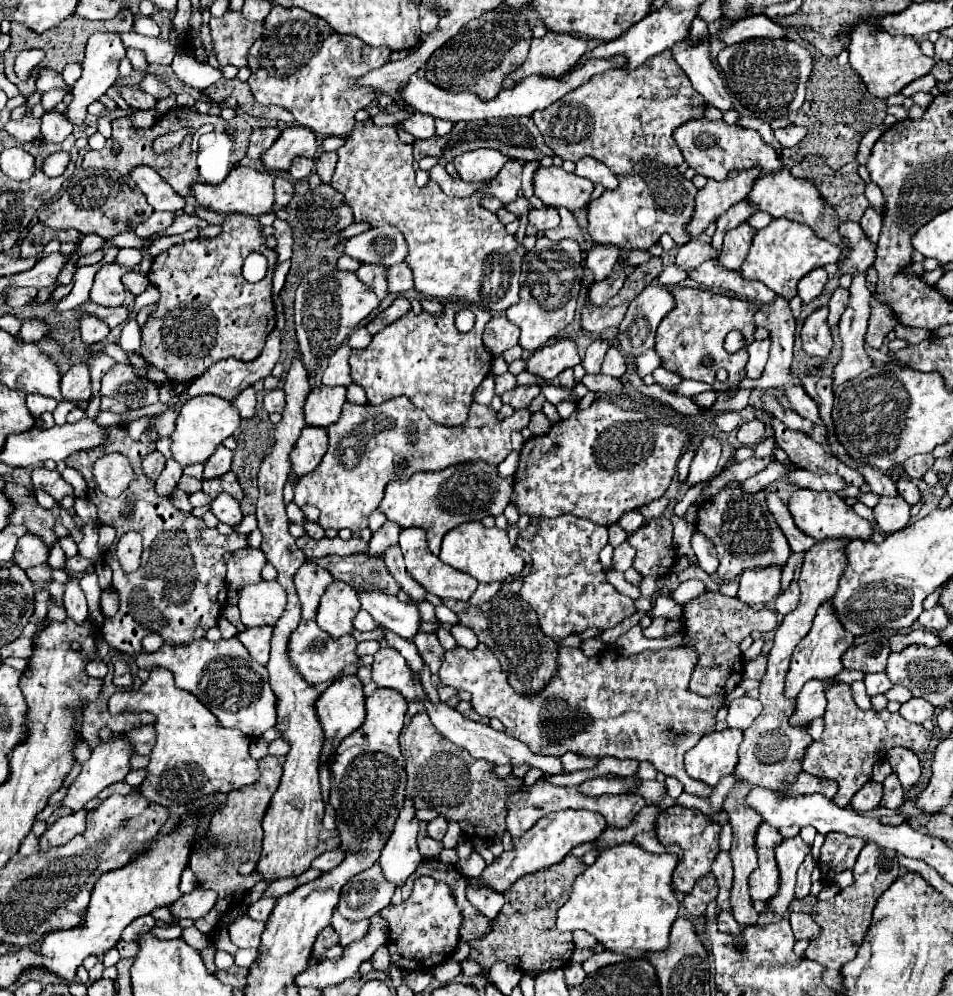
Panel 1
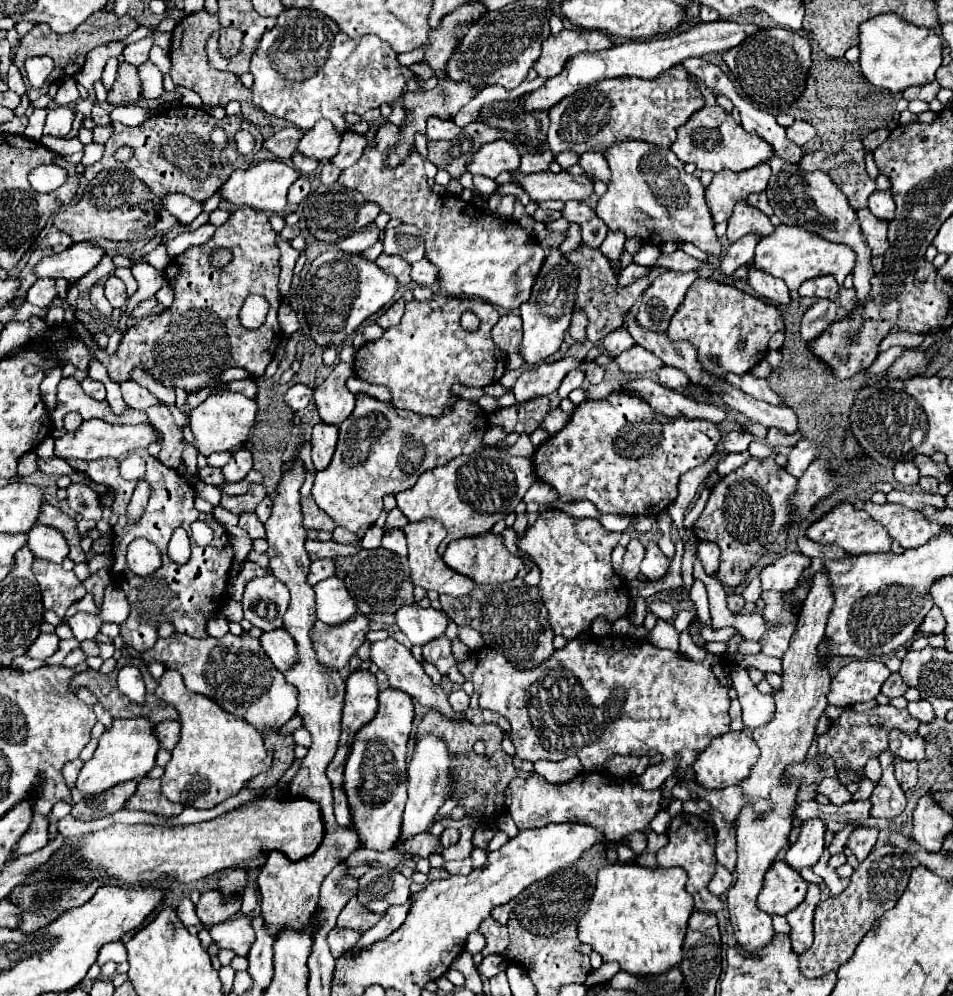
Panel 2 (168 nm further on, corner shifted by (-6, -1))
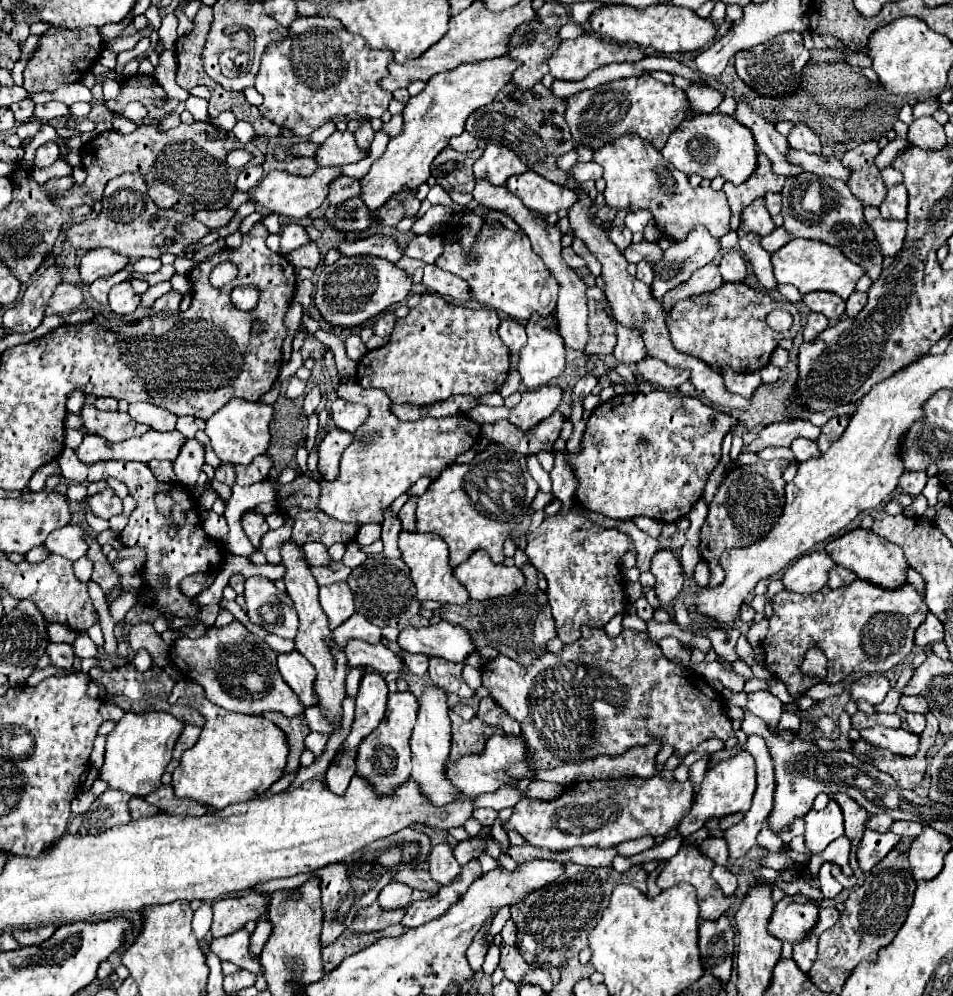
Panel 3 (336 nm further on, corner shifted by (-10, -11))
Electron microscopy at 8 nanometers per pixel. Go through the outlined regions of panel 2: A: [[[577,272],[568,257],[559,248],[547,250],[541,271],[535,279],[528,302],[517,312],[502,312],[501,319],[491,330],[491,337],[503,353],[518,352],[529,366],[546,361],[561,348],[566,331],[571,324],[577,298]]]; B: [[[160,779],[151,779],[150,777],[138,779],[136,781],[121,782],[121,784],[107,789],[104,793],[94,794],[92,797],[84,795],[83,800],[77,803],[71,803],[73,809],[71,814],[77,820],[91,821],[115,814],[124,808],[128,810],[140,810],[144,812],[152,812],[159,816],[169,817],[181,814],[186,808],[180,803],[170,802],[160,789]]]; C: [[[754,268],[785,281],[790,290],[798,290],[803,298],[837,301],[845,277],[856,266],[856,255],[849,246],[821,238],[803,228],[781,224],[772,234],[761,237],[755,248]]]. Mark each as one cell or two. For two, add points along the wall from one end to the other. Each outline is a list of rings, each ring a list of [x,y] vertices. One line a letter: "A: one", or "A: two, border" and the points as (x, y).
A: two, border (517, 311), (522, 329), (518, 351)
B: two, border (137, 780), (134, 794), (126, 802), (126, 807)
C: two, border (840, 286), (830, 274), (825, 274), (807, 279), (798, 289)

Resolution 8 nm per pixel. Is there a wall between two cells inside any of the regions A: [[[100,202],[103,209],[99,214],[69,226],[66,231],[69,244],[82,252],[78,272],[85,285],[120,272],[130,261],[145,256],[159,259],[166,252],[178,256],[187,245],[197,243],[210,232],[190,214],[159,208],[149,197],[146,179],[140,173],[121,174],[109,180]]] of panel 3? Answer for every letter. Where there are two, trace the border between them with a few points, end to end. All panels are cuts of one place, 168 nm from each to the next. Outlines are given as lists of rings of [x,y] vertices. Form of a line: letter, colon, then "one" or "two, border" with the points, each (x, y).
A: two, border (82, 252), (94, 248), (108, 247), (117, 254), (125, 255), (130, 260)

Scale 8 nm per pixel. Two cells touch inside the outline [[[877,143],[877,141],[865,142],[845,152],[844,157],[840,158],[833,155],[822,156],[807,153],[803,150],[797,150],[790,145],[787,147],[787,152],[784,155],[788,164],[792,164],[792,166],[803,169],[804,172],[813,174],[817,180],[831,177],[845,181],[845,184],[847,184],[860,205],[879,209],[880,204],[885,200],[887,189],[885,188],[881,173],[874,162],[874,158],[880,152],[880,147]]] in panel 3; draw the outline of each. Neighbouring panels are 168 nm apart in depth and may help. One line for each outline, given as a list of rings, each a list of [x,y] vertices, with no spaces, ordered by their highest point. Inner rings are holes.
[[[877,141],[865,142],[840,157],[841,165],[848,168],[848,188],[860,205],[879,209],[885,200],[885,188],[879,169],[875,166],[874,158],[880,152]]]
[[[787,147],[787,152],[784,153],[788,164],[803,169],[804,172],[809,172],[815,176],[817,180],[822,180],[826,177],[836,178],[838,180],[848,180],[848,168],[841,165],[838,157],[822,156],[819,154],[807,153],[803,150]]]

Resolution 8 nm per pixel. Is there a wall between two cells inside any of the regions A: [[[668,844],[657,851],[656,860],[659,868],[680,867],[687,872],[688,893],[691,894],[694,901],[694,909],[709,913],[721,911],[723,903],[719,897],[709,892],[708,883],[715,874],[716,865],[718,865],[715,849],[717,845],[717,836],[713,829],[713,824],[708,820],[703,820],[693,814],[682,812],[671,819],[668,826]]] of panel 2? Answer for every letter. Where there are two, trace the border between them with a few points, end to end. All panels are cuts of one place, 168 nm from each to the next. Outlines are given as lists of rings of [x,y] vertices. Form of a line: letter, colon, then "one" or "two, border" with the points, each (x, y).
A: one

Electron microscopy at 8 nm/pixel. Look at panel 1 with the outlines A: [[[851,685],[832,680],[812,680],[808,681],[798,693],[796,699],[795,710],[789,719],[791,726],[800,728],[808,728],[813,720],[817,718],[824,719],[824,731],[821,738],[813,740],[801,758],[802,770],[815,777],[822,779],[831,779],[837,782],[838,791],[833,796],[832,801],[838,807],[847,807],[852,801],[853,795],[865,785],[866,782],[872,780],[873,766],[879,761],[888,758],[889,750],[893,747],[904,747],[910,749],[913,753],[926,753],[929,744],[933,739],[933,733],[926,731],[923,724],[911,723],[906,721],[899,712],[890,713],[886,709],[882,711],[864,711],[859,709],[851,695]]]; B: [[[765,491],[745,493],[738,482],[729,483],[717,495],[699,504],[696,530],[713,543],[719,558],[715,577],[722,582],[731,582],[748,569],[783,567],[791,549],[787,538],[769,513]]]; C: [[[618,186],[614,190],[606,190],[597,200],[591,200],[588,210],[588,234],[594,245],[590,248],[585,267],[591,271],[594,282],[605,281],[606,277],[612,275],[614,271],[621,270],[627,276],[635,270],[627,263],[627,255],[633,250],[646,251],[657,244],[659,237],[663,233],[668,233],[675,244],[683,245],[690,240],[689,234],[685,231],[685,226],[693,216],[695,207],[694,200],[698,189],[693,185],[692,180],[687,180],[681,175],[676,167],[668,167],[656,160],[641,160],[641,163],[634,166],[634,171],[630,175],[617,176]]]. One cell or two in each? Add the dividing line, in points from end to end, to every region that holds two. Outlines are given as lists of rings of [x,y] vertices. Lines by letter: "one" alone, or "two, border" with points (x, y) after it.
A: two, border (823, 681), (826, 705), (822, 717)
B: one
C: two, border (595, 244), (613, 245), (619, 251), (615, 263), (617, 268)

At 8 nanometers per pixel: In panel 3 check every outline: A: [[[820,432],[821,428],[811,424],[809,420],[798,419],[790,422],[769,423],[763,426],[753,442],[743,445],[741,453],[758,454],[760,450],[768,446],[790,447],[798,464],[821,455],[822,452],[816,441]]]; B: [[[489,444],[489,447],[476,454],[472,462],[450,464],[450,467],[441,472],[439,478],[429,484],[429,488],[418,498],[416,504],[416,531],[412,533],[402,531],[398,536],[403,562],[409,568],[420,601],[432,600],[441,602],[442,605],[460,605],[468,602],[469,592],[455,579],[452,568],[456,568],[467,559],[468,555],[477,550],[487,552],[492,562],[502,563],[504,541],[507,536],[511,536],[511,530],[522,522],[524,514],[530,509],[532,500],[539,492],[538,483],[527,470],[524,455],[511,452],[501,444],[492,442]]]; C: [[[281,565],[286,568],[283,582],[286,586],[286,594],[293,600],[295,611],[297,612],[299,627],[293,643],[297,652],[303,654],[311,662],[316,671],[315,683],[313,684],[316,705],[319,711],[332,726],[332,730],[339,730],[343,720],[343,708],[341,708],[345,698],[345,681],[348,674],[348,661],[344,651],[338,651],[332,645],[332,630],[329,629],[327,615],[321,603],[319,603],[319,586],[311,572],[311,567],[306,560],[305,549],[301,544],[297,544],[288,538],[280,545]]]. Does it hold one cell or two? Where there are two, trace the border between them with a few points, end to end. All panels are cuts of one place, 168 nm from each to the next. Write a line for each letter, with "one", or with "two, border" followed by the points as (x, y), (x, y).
A: two, border (815, 441), (801, 436), (797, 437), (790, 446)
B: two, border (415, 531), (438, 535), (447, 546), (447, 562), (452, 567)
C: one

